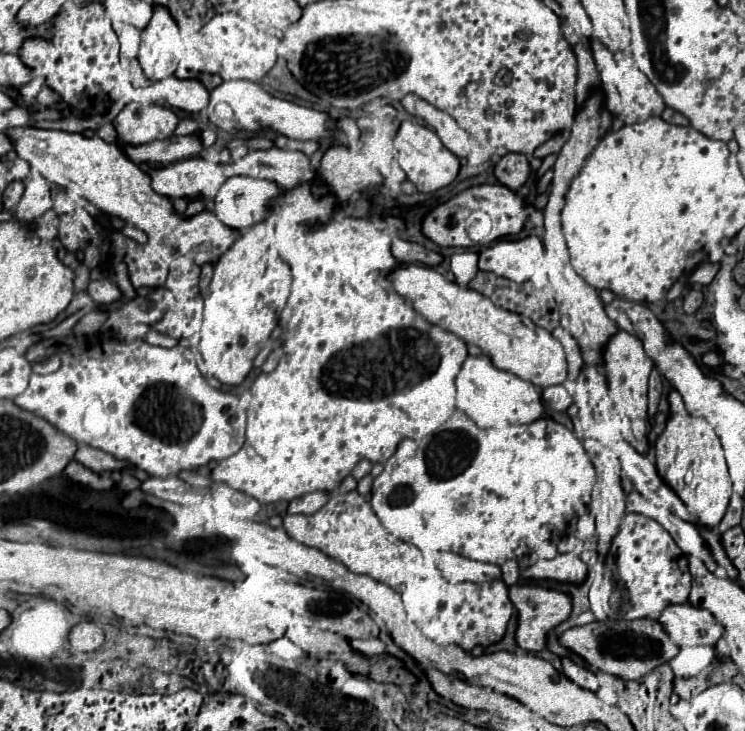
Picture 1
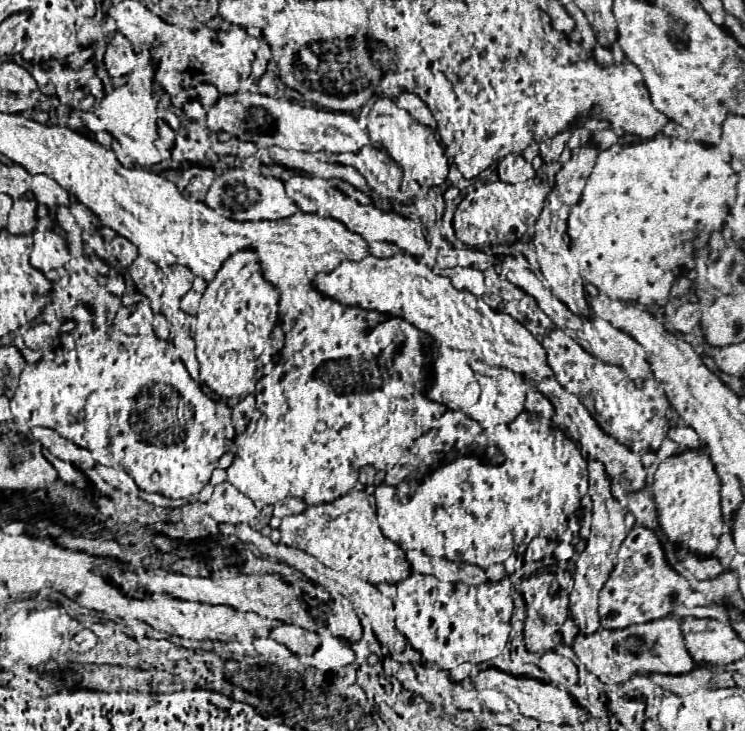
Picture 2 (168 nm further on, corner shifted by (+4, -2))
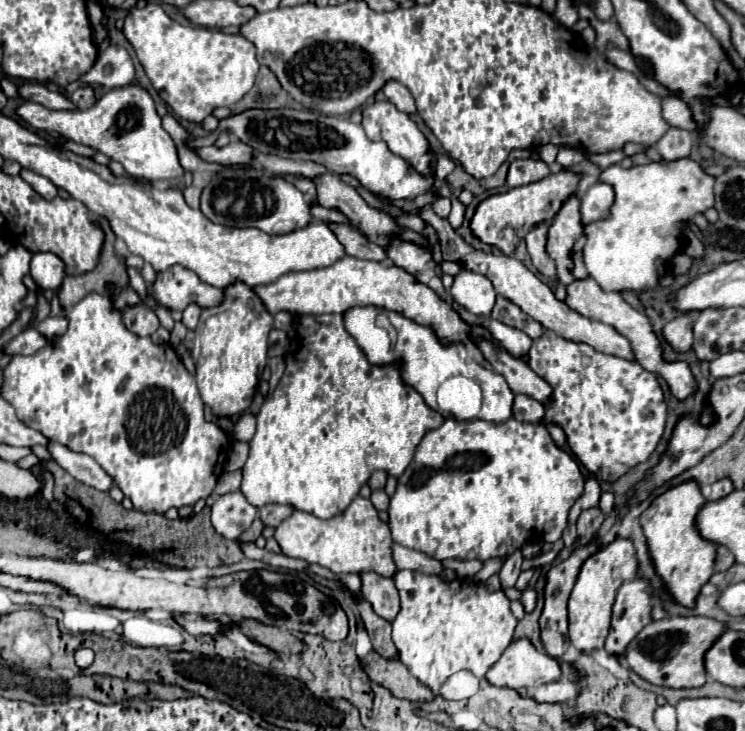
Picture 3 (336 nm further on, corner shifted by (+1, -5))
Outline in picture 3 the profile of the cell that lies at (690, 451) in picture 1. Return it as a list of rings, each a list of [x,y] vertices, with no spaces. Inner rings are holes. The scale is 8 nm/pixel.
[[[688,480],[658,496],[652,502],[652,506],[640,516],[640,524],[648,540],[648,552],[650,552],[654,570],[664,584],[664,590],[672,596],[676,604],[686,608],[694,608],[702,586],[714,574],[716,546],[704,540],[694,528],[694,518],[702,508],[702,504],[704,504],[704,498],[698,484],[694,480]]]

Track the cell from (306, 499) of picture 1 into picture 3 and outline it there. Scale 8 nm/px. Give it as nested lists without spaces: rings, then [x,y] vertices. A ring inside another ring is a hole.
[[[268,504],[268,506],[260,508],[262,524],[264,526],[272,526],[272,528],[276,528],[290,514],[292,514],[292,508],[290,506],[282,506],[282,504]]]

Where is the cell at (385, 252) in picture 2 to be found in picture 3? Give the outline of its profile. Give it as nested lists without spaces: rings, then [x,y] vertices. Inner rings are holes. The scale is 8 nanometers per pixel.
[[[330,222],[328,228],[336,234],[338,242],[344,246],[348,256],[356,256],[356,258],[362,258],[362,260],[376,260],[376,262],[384,262],[386,260],[386,252],[380,246],[370,244],[352,226],[332,226],[332,222]]]

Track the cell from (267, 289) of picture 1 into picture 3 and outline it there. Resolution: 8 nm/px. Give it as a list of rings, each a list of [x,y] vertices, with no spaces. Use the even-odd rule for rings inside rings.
[[[232,284],[224,290],[224,294],[226,296],[220,306],[202,310],[192,346],[200,398],[216,418],[242,414],[252,404],[258,378],[268,360],[268,332],[274,324],[260,298],[246,284]]]

